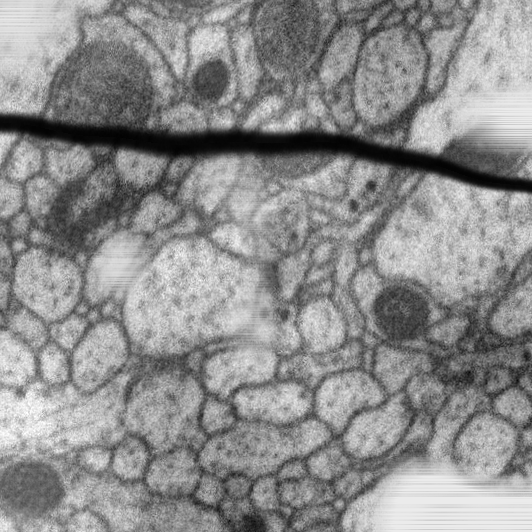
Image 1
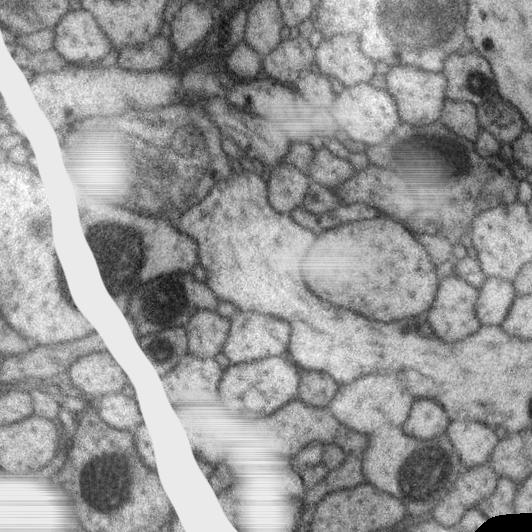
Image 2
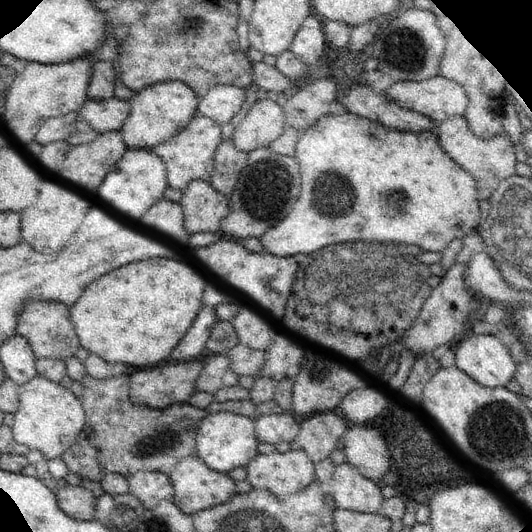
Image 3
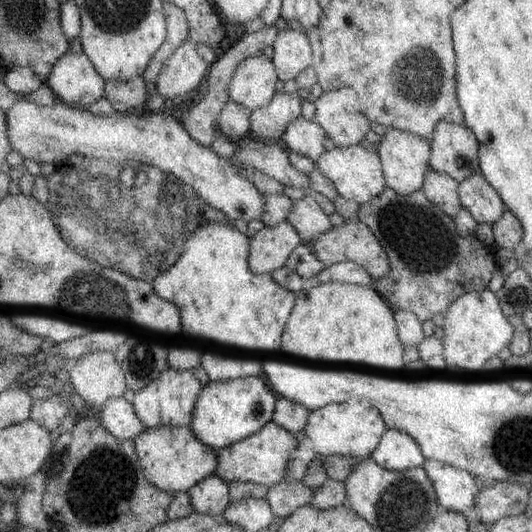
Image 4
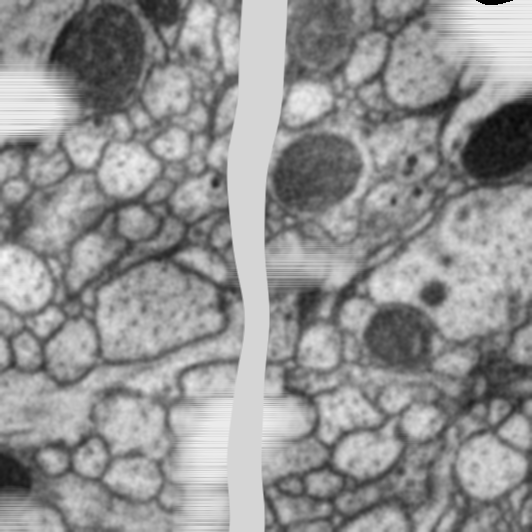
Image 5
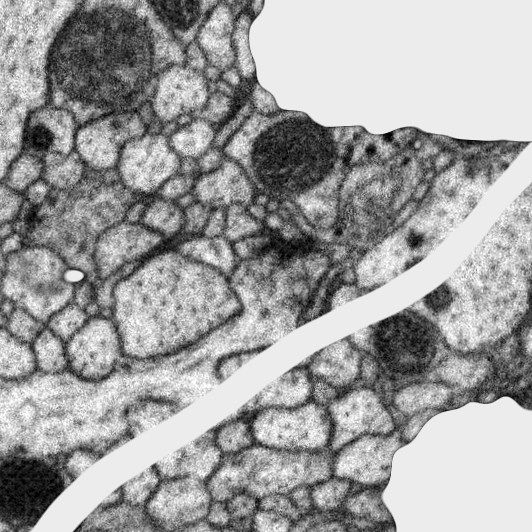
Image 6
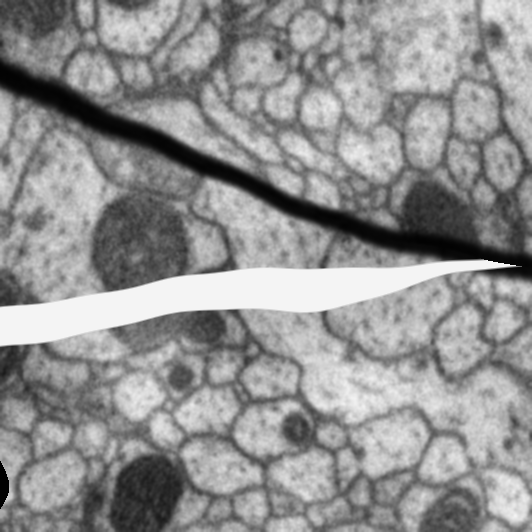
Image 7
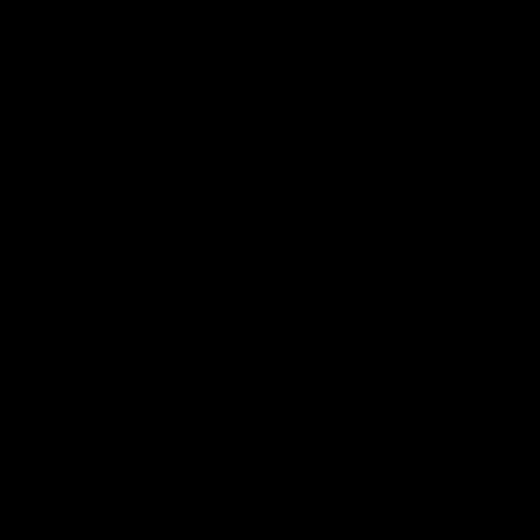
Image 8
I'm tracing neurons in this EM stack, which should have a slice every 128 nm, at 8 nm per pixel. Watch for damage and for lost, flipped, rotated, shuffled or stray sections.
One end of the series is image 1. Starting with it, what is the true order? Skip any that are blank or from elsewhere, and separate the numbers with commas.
1, 5, 6, 3, 2, 4, 7

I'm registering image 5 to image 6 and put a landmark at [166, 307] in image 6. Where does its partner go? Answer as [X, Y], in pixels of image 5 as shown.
[147, 312]

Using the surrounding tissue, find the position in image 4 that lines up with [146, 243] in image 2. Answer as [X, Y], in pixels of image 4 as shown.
[127, 304]

